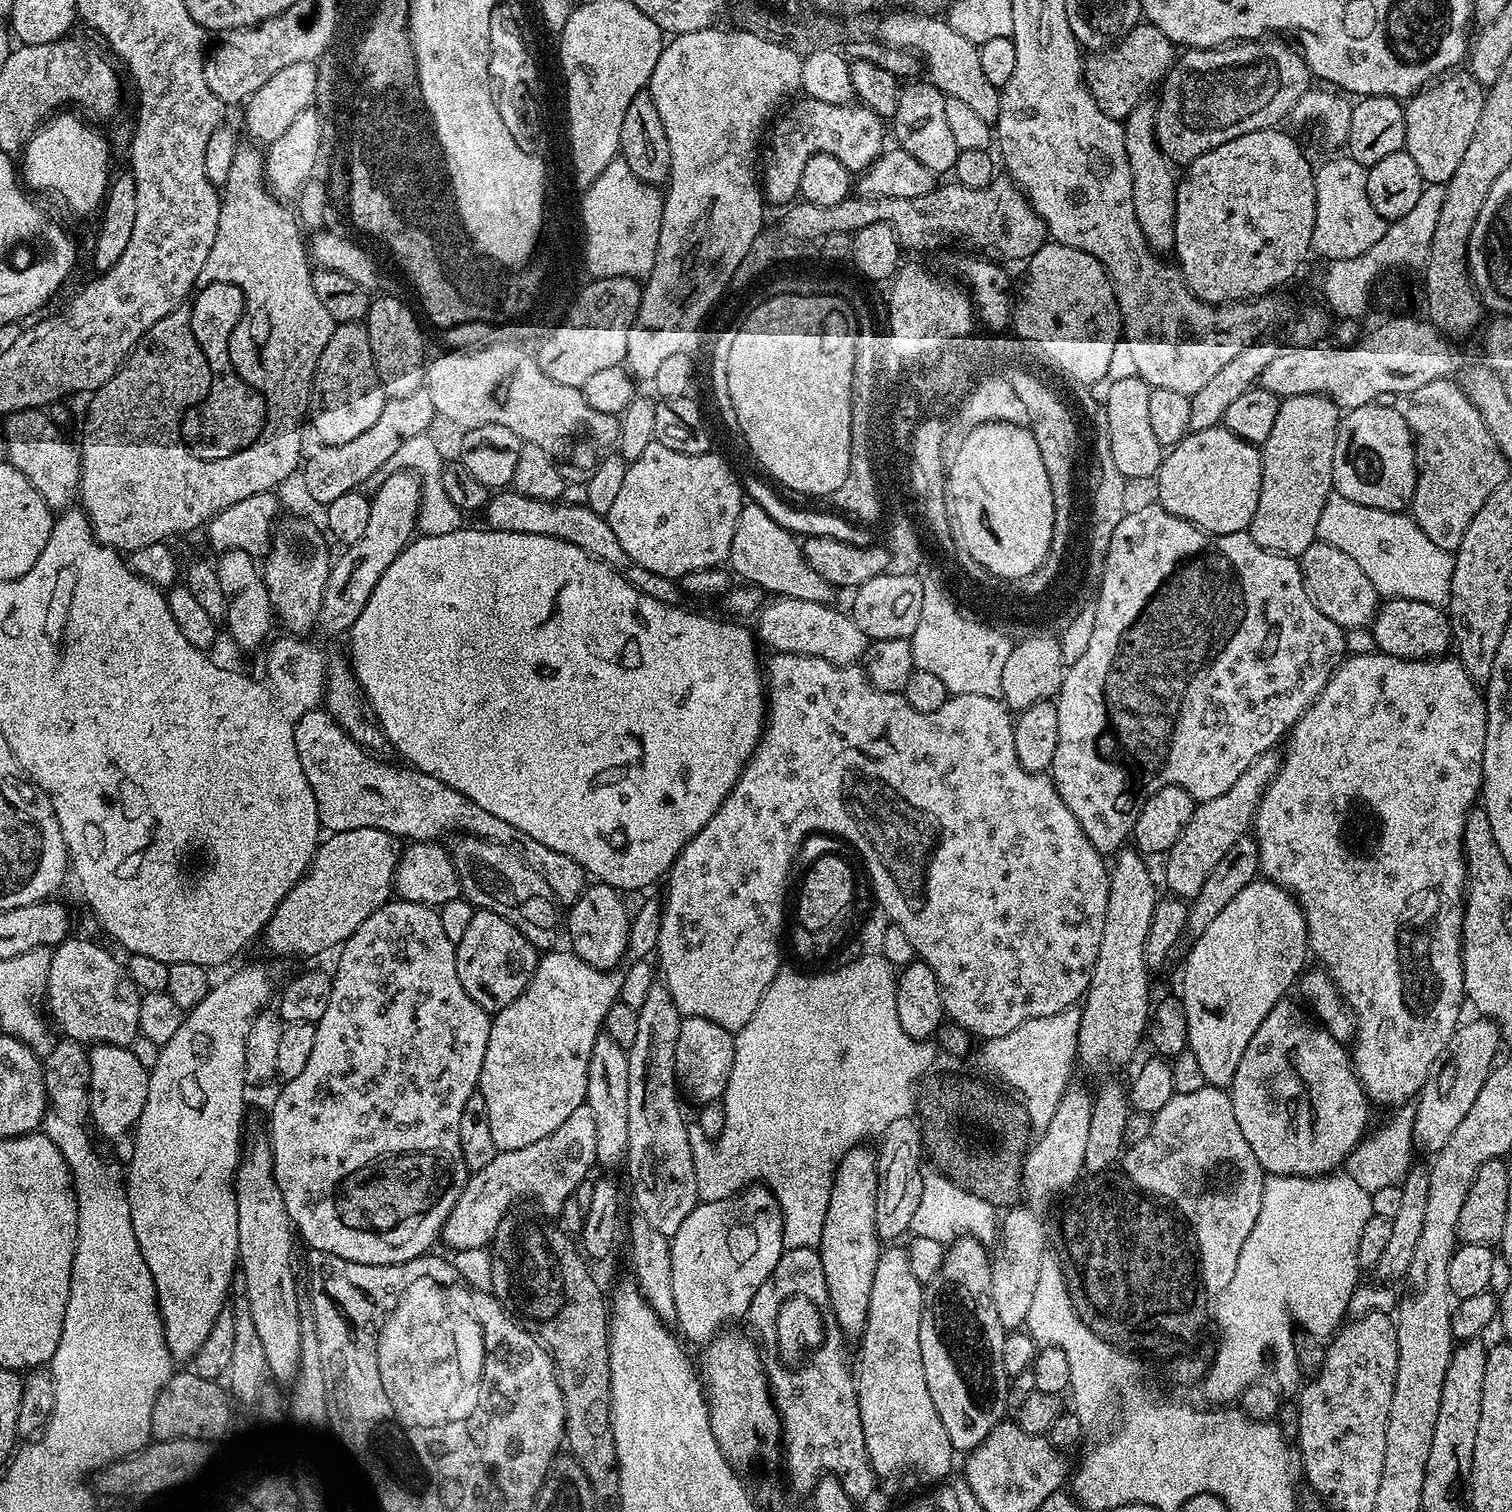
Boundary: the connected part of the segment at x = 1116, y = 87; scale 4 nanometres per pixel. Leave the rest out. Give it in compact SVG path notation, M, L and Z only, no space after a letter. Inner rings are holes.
M1141 22L1111 48L1089 56L1092 57L1084 60L1084 80L1094 102L1098 102L1102 114L1123 122L1147 97L1144 95L1167 76L1178 59L1178 48L1162 30L1158 30L1158 26Z

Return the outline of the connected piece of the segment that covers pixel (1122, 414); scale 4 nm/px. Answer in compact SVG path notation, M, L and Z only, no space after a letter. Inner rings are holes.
M1140 376L1121 378L1107 385L1102 409L1109 426L1111 457L1125 480L1155 477L1165 458L1165 449L1150 426L1149 403L1151 386Z

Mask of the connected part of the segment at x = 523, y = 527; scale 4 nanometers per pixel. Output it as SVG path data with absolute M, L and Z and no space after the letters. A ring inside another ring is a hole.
M500 490L489 495L488 505L482 510L483 527L492 529L493 532L517 532L518 534L542 534L550 538L558 538L586 550L595 560L601 560L608 564L634 586L642 594L650 598L658 598L663 604L676 604L677 581L666 578L660 574L654 574L654 570L646 570L622 550L618 538L614 538L614 530L610 530L607 516L599 516L594 510L590 510L587 503L564 504L554 500L539 500L538 498L526 498L524 494L515 490Z

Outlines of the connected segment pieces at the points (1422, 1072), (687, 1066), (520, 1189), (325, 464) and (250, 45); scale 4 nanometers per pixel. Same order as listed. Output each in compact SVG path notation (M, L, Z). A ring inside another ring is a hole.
M1379 650L1349 655L1333 670L1332 677L1326 682L1316 701L1298 718L1298 722L1288 733L1282 748L1281 766L1262 794L1260 805L1256 807L1254 839L1258 846L1260 872L1263 879L1271 880L1295 894L1296 903L1304 909L1311 955L1321 960L1319 963L1326 969L1354 1017L1354 1043L1351 1045L1353 1048L1350 1048L1350 1059L1356 1077L1373 1105L1399 1106L1409 1103L1426 1082L1434 1060L1442 1053L1447 1039L1454 1034L1462 1020L1460 1003L1463 1005L1466 1000L1462 970L1462 926L1468 883L1468 867L1464 864L1464 823L1469 808L1477 803L1482 792L1482 758L1486 746L1487 721L1485 693L1470 678L1470 674L1466 674L1459 658L1445 654L1427 660L1399 660L1398 657L1387 656ZM1424 884L1436 884L1436 888L1444 888L1444 920L1440 920L1440 936L1436 936L1436 948L1432 948L1432 956L1436 956L1436 972L1440 972L1440 980L1444 980L1444 992L1440 992L1436 1016L1432 1016L1428 1024L1412 1020L1412 1016L1404 1012L1404 1004L1400 1004L1400 980L1396 980L1396 944L1392 944L1392 928L1396 928L1396 912L1400 912L1404 896L1408 896L1412 888L1424 888Z
M697 1016L683 1017L675 1046L675 1072L681 1091L703 1106L721 1099L729 1084L734 1058L738 1054L735 1035L717 1023Z
M585 1102L554 1130L554 1134L538 1138L538 1142L522 1146L522 1150L497 1152L490 1166L482 1166L482 1170L469 1175L468 1184L444 1223L443 1243L448 1243L452 1250L491 1245L502 1227L503 1216L524 1195L544 1196L548 1188L560 1188L561 1197L571 1197L576 1187L589 1179L588 1171L597 1167L597 1146L598 1126Z
M427 387L420 388L414 394L406 394L406 398L385 399L382 414L378 414L378 422L366 430L366 434L358 434L350 442L341 444L320 444L312 453L307 453L302 464L304 472L304 488L314 503L327 506L334 498L342 498L342 494L355 492L377 471L384 468L386 462L410 438L418 438L418 434L431 429L432 420L437 419L434 401L431 400Z
M270 17L251 27L229 28L223 33L224 48L220 44L211 45L204 61L206 86L215 94L217 101L224 104L243 105L248 97L256 93L282 66L293 64L300 57L320 52L322 42L327 38L328 22L317 20L315 27L303 29L293 19L278 20Z

